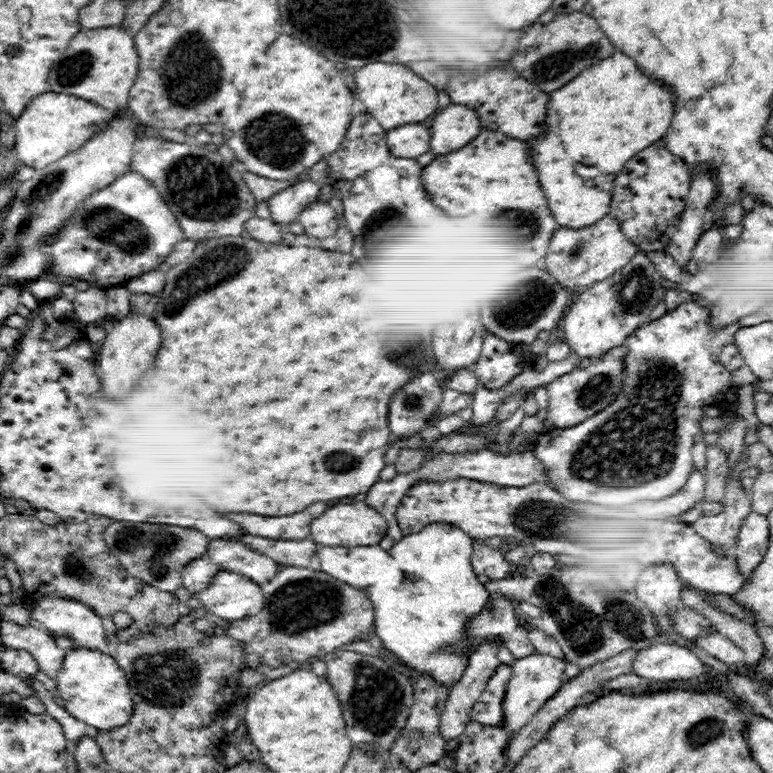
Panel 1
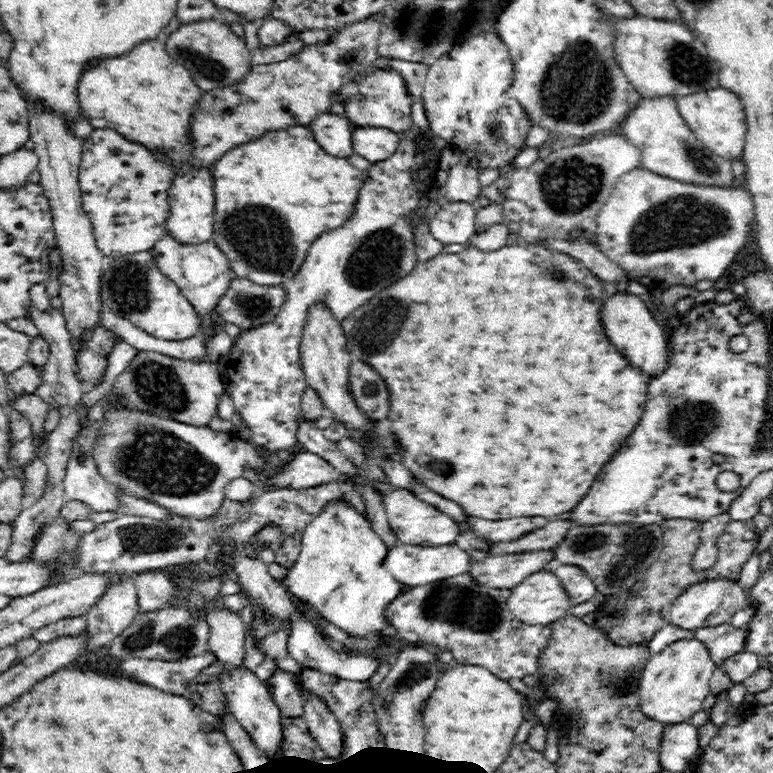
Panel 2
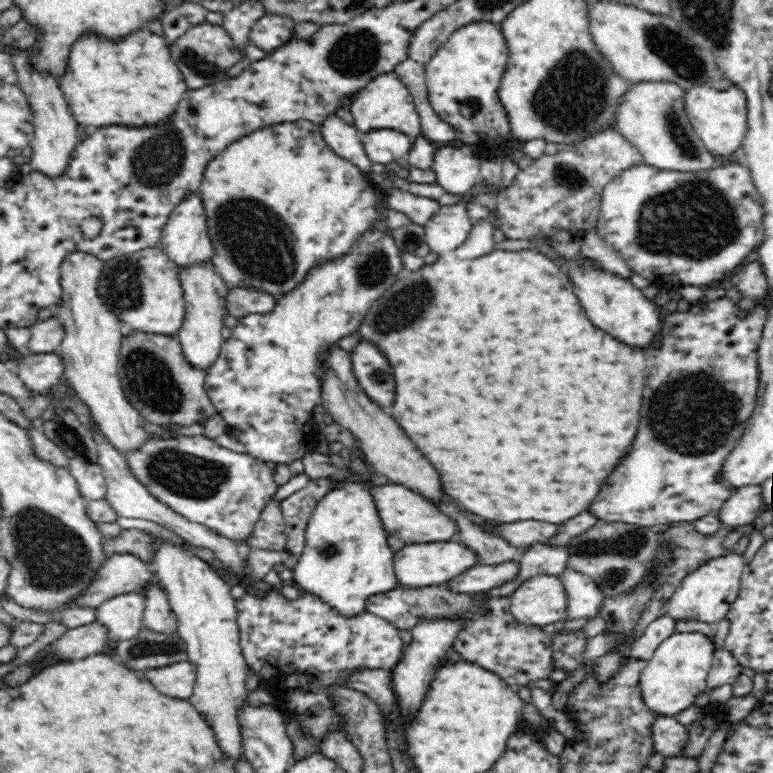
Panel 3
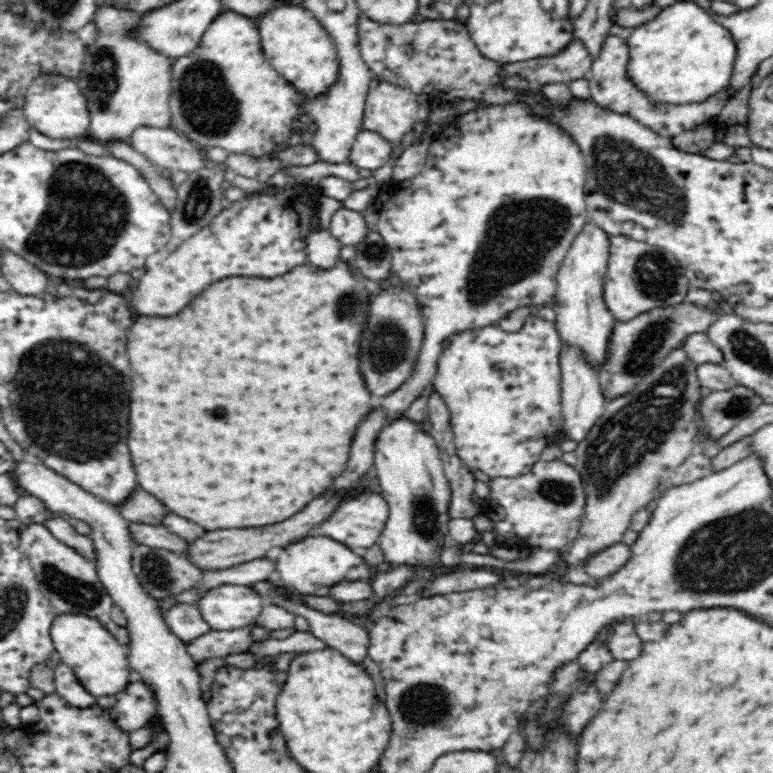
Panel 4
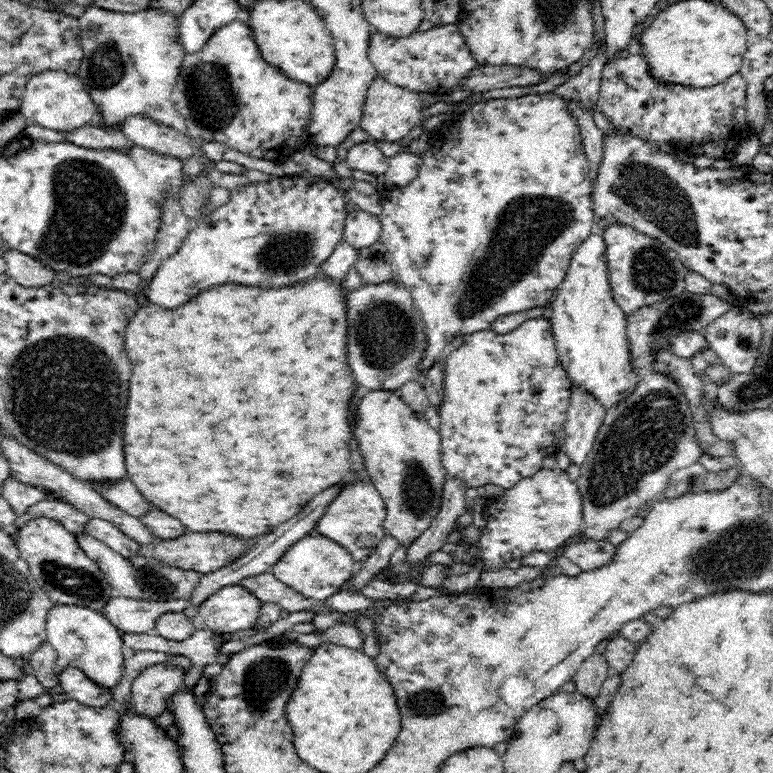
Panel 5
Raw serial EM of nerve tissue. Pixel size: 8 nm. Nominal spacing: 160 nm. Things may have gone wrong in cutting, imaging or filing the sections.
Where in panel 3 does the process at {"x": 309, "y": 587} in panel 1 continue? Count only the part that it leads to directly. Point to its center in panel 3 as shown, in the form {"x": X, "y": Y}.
{"x": 494, "y": 641}

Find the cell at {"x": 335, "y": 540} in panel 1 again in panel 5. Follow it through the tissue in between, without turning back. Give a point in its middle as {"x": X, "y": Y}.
{"x": 356, "y": 521}

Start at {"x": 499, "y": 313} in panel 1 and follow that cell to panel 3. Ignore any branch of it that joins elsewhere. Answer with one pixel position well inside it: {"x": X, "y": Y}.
{"x": 240, "y": 302}

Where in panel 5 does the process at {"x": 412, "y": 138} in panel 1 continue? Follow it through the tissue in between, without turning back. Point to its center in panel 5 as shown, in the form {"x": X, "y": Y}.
{"x": 367, "y": 157}

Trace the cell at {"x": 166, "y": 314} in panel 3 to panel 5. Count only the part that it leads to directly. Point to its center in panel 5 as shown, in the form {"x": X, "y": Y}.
{"x": 643, "y": 271}

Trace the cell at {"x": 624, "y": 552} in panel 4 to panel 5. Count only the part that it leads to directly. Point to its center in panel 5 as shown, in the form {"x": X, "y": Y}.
{"x": 590, "y": 555}

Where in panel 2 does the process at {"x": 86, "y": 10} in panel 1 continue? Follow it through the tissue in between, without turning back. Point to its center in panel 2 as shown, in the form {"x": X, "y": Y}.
{"x": 654, "y": 1}

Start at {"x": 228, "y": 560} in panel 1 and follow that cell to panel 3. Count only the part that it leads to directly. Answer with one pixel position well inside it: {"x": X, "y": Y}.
{"x": 481, "y": 577}

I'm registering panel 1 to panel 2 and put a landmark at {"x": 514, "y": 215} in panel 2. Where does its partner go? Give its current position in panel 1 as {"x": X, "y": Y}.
{"x": 258, "y": 215}

